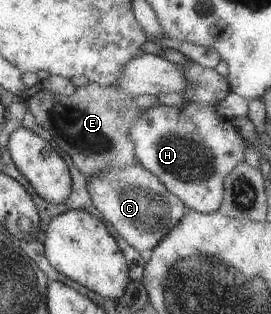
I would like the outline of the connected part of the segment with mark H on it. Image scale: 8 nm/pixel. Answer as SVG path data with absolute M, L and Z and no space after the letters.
M188 59L186 65L177 64L177 68L187 82L180 95L185 101L185 106L179 109L158 105L143 109L143 114L129 126L127 134L133 142L137 162L151 172L167 192L181 200L187 209L203 214L215 213L223 198L223 180L233 170L233 166L244 162L243 154L249 144L243 142L243 137L233 128L230 119L217 114L213 107L218 98L230 92L226 78L219 75L215 69L199 66L197 62Z

